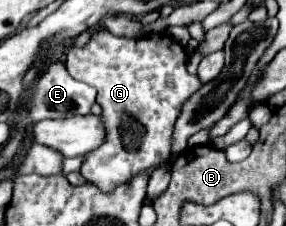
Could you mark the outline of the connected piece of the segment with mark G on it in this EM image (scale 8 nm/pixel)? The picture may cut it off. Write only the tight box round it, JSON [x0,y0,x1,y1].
[65,30,201,192]

